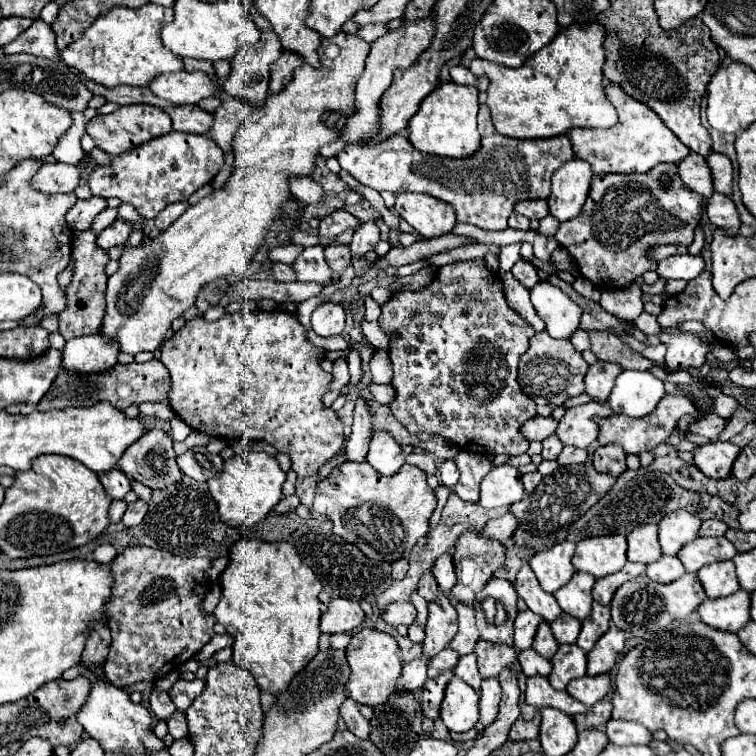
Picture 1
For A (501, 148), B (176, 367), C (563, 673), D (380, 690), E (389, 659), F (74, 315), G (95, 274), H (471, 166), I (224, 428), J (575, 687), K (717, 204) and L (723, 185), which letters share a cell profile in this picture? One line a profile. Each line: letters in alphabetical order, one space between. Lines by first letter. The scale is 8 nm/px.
A H
B I
C
D E
F G
J
K
L

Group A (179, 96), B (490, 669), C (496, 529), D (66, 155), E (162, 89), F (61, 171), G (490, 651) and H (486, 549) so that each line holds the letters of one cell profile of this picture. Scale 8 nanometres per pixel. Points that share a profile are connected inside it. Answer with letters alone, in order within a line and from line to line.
A E
B G
C
D
F
H

